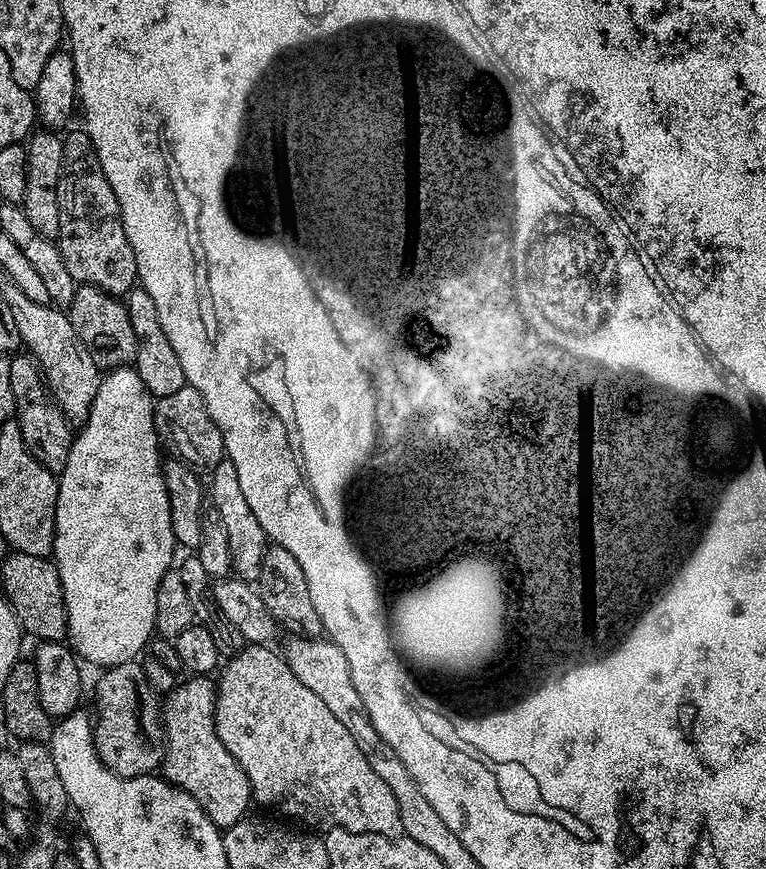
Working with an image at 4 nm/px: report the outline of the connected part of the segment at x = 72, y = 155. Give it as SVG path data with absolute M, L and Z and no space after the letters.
M83 130L69 131L63 137L64 142L64 166L63 175L60 177L58 195L60 198L60 234L58 243L62 262L66 262L66 270L75 278L77 285L89 284L98 286L103 292L111 296L127 297L130 289L137 287L136 259L134 250L124 233L124 227L120 221L120 207L118 198L114 198L114 190L110 182L106 182L106 174L102 174L102 166L96 157L96 151L92 145L88 133Z

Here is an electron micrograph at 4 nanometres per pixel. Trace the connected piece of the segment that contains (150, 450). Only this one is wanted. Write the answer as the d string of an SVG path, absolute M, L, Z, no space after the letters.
M125 366L123 368L113 368L101 379L98 386L98 394L94 398L94 402L90 406L88 411L87 420L83 421L82 427L84 428L75 433L72 445L70 446L70 458L66 458L66 466L58 474L60 485L58 486L58 502L56 503L56 541L52 544L52 550L54 553L54 563L58 574L60 575L60 581L62 582L62 594L64 595L64 605L66 606L66 618L68 619L68 636L70 637L71 647L74 649L77 657L81 661L87 662L89 660L92 664L100 664L99 666L111 666L113 664L121 664L127 660L136 660L139 657L139 652L149 647L150 641L153 639L156 632L156 611L158 610L158 586L160 585L160 579L168 573L173 567L172 555L178 552L178 545L174 538L174 522L172 521L172 499L168 493L168 480L164 476L164 465L162 463L162 455L160 456L160 448L162 452L162 441L159 434L156 433L156 405L154 403L154 397L148 393L146 386L142 382L142 378L136 373L135 367Z

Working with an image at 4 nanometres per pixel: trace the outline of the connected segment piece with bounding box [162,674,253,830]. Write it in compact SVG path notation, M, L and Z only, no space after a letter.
M192 674L184 679L162 700L162 727L166 737L162 775L175 787L190 794L190 798L202 806L210 822L223 830L249 815L248 804L253 803L252 791L242 766L234 762L226 746L222 746L222 738L218 738L216 733L212 721L216 704L213 681L204 674Z

